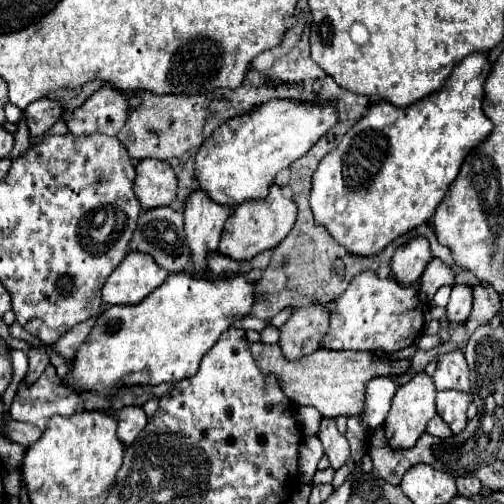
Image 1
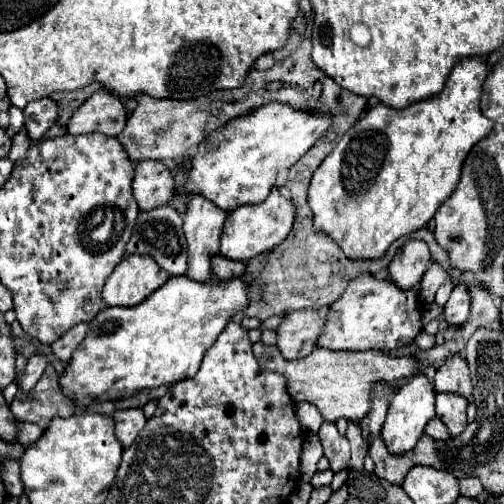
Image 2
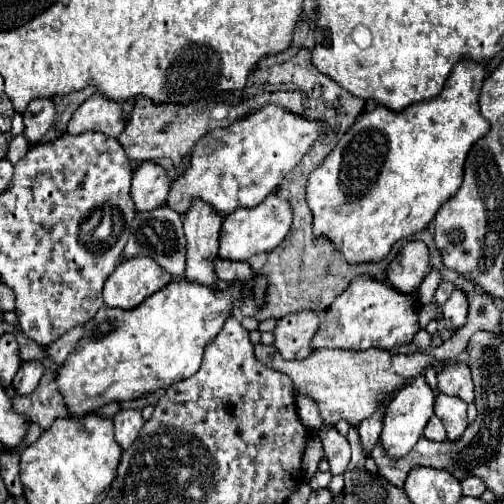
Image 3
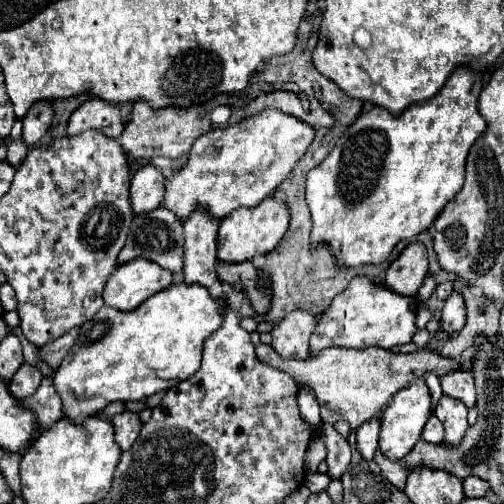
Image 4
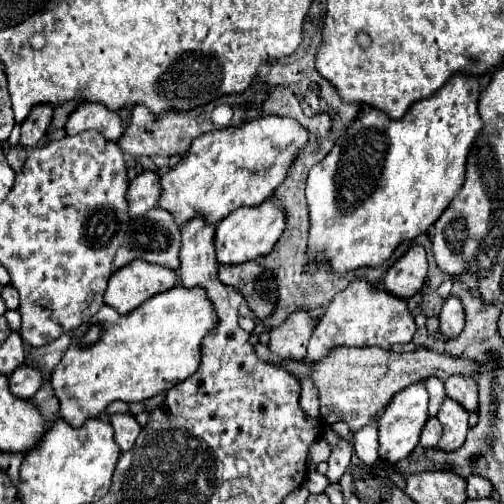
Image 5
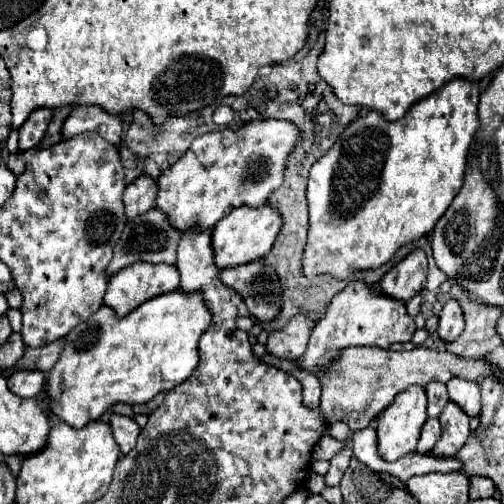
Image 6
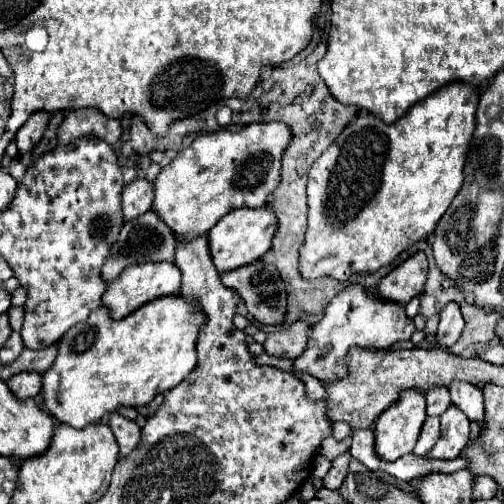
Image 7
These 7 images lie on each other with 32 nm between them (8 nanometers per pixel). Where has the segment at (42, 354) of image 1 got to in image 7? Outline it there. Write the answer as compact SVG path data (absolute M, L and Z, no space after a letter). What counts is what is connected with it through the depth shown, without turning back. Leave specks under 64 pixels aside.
M22 372L6 380L6 386L18 400L28 400L38 396L40 392L40 374L36 372Z

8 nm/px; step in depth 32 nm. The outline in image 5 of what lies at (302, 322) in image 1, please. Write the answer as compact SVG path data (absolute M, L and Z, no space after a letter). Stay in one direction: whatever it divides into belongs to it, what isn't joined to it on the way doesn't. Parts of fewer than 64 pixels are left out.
M294 312L280 328L270 330L268 348L282 360L304 360L316 320L306 312Z

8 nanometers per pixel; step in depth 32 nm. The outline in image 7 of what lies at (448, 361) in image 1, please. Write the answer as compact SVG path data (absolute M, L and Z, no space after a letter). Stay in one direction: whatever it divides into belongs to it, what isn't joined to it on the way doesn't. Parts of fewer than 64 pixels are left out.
M458 380L456 384L452 384L450 394L452 394L452 404L460 408L470 422L478 422L480 426L484 426L484 396L480 388Z

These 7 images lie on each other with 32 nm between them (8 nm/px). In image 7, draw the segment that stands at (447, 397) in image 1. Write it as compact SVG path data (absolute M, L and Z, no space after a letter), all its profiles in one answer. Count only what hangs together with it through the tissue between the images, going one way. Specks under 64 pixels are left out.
M448 408L442 416L442 436L434 444L434 448L426 454L428 460L454 460L468 444L470 424L468 418L462 416L458 408Z

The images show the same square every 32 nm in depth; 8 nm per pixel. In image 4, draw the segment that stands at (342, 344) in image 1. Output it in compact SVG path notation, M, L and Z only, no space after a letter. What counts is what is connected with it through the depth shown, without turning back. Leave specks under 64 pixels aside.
M358 276L348 288L332 300L324 316L320 318L312 338L310 338L310 356L318 356L324 348L342 346L342 348L392 348L396 344L412 342L416 332L416 316L410 310L410 298L402 298L386 286L372 284L370 278Z

